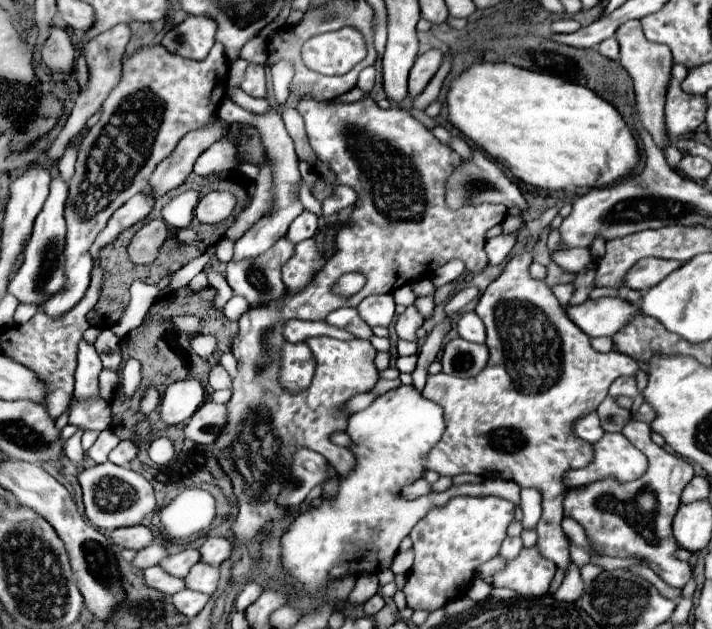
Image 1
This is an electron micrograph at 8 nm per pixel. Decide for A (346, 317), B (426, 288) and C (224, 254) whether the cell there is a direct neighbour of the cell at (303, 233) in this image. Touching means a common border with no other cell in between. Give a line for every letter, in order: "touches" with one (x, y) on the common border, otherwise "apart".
A: apart
B: apart
C: apart

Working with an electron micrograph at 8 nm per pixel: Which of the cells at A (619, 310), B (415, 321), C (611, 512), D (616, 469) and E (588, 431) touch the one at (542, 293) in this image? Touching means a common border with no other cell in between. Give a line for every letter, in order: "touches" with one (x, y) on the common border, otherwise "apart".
A: touches (575, 323)
B: apart
C: touches (562, 503)
D: touches (578, 468)
E: touches (578, 436)

